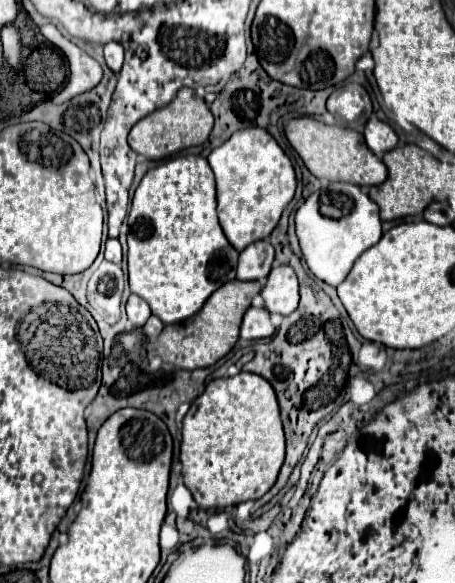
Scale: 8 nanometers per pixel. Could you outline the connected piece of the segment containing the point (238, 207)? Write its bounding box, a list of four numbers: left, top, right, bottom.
[208,128,296,252]

